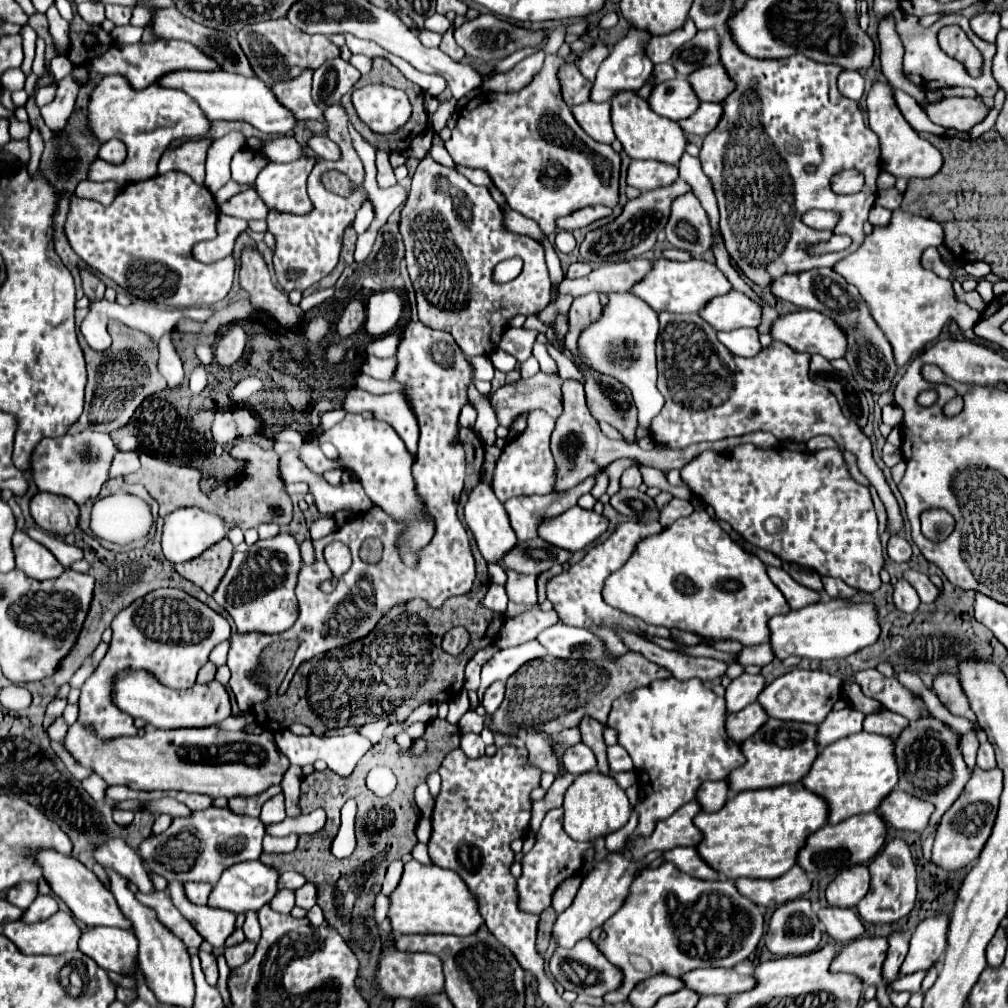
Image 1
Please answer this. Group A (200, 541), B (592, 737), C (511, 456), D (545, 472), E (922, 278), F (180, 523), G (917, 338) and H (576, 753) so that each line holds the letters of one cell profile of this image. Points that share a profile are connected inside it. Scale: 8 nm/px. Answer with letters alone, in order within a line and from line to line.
A F
B
C D
E G
H

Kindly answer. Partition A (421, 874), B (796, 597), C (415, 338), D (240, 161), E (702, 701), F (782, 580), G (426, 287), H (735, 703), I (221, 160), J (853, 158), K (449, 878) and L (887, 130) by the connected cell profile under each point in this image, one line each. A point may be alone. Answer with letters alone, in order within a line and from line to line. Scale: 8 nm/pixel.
A K
B F
C
D
E
G
H
I
J
L

